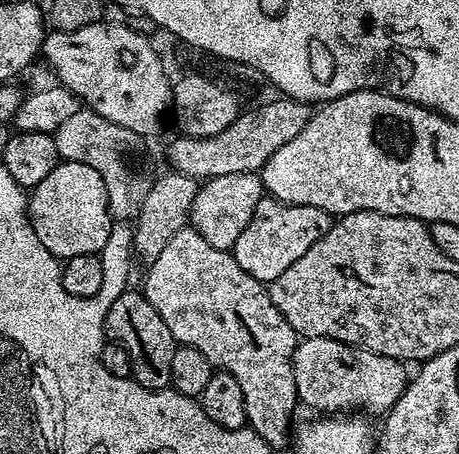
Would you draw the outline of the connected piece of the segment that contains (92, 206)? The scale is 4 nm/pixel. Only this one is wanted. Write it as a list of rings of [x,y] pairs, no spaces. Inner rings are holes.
[[[60,160],[41,184],[30,187],[27,215],[31,217],[37,240],[41,240],[53,257],[60,260],[99,254],[111,239],[113,221],[107,203],[106,184],[96,168],[87,164]]]

